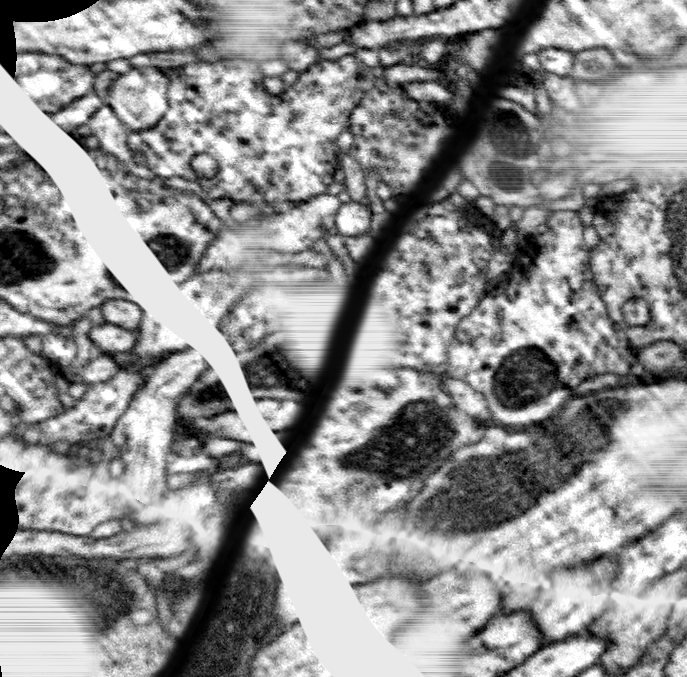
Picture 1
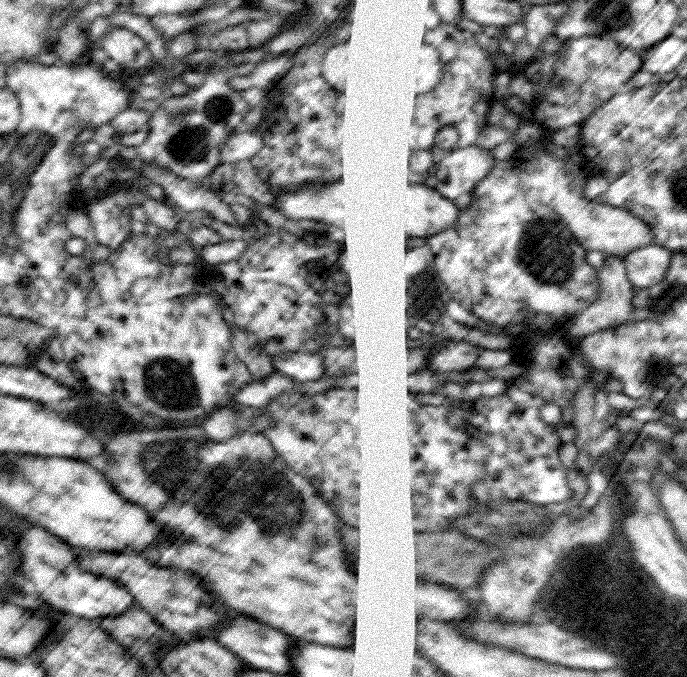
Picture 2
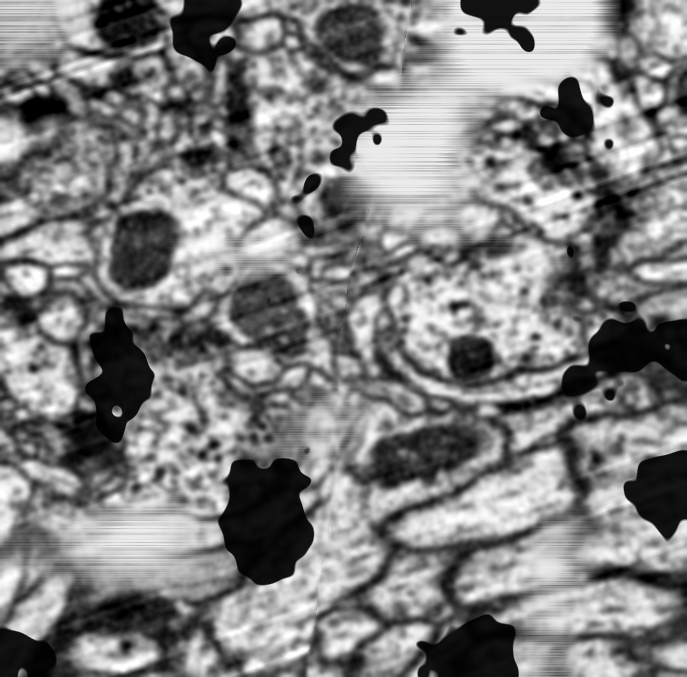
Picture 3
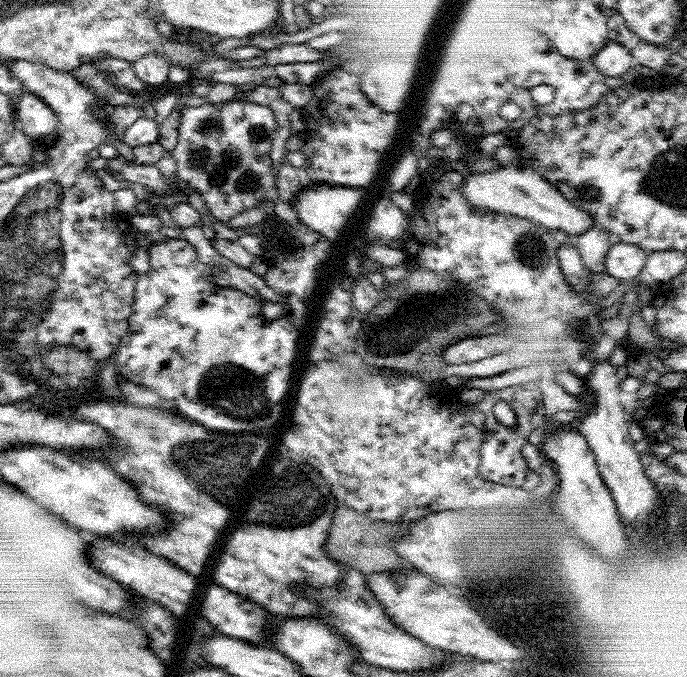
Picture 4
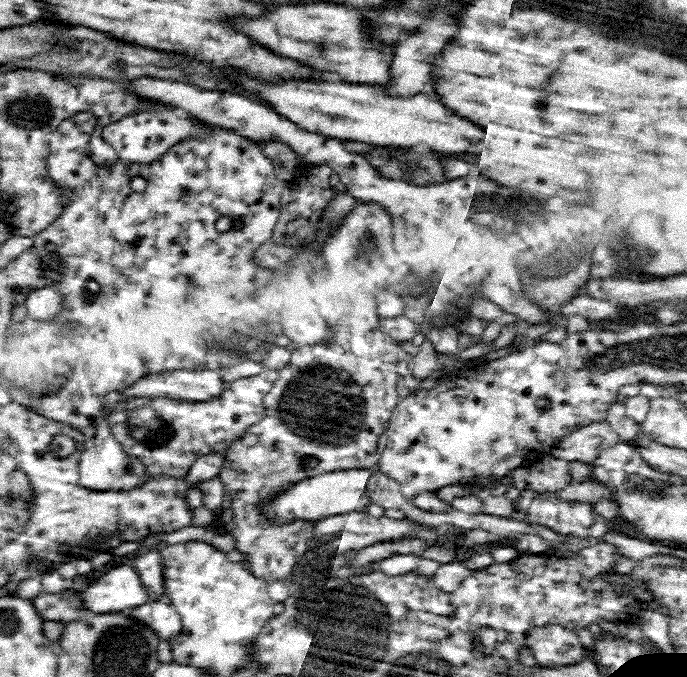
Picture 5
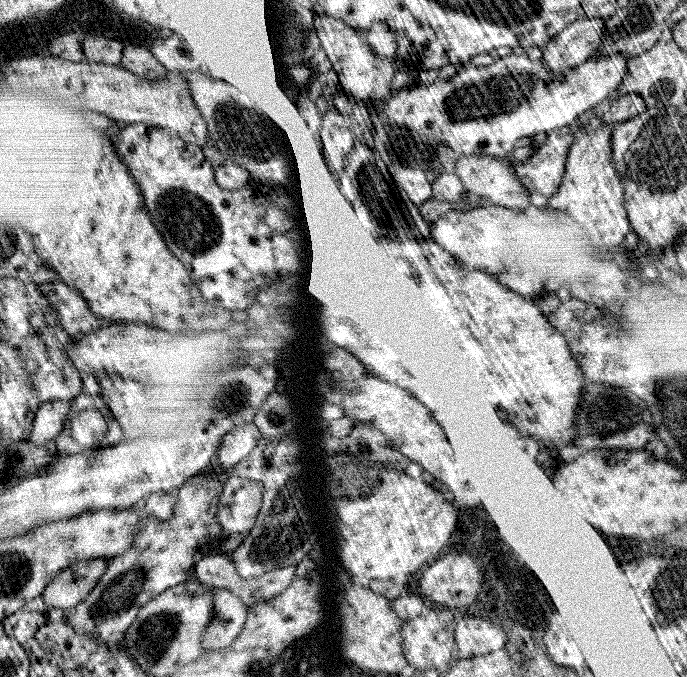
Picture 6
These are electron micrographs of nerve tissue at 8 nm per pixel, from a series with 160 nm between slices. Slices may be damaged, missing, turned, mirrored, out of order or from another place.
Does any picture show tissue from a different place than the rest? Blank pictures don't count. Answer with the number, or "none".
6

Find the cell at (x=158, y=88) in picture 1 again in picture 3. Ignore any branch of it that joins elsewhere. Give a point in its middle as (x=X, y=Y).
(x=93, y=18)

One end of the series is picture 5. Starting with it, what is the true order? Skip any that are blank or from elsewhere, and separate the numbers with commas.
5, 3, 2, 4, 1

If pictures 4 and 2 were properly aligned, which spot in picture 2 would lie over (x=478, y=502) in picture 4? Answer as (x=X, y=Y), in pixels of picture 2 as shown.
(x=514, y=516)

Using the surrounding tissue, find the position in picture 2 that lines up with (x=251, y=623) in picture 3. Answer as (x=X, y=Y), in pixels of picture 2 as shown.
(x=452, y=610)

